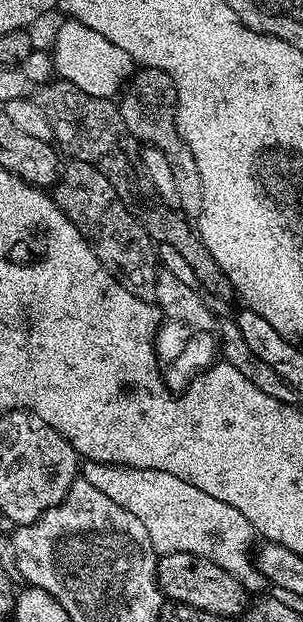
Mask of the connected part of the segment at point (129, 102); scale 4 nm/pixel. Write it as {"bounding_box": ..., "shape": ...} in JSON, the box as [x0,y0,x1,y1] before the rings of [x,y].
{"bounding_box":[119,66,203,216],"shape":[[[150,66],[140,67],[134,73],[119,98],[123,124],[127,124],[127,128],[135,135],[138,143],[148,144],[167,156],[167,160],[179,172],[180,209],[186,215],[196,216],[201,213],[201,205],[203,204],[203,180],[199,180],[199,168],[195,168],[195,156],[191,156],[191,148],[183,141],[177,131],[177,119],[174,114],[176,105],[177,89],[171,76],[167,76],[167,72],[163,72],[159,68],[151,68]]]}

